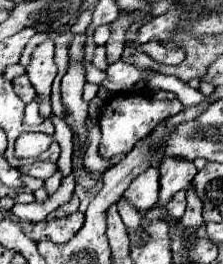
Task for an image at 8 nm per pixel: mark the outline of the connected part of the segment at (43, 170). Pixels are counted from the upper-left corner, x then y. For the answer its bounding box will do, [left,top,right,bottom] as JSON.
[18,162,56,180]

